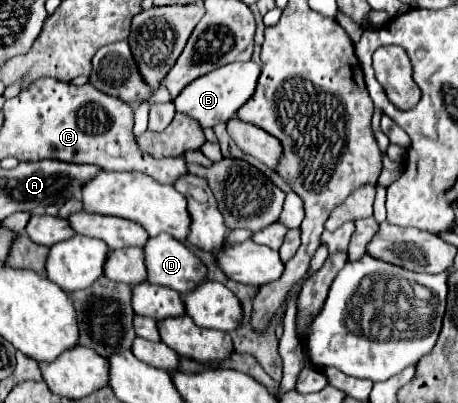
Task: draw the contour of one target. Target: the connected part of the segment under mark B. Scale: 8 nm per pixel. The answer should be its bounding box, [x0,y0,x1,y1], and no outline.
[174,60,260,128]

